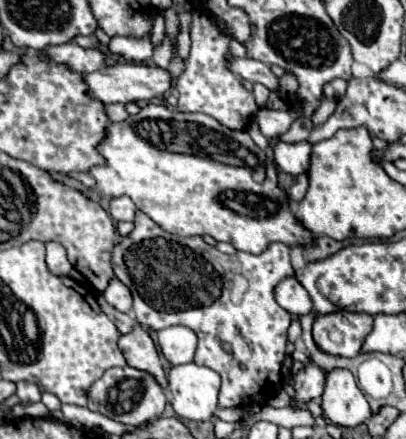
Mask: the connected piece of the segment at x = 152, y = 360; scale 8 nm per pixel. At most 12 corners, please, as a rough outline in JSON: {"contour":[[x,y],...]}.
{"contour":[[136,324],[118,340],[128,366],[168,380],[148,330]]}

